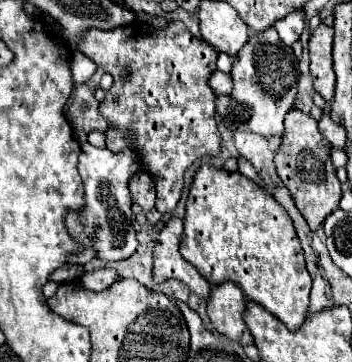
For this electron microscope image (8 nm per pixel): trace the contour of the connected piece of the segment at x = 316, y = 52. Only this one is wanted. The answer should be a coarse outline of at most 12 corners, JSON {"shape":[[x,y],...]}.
{"shape":[[325,24],[309,38],[313,88],[329,104],[335,90],[333,30]]}

